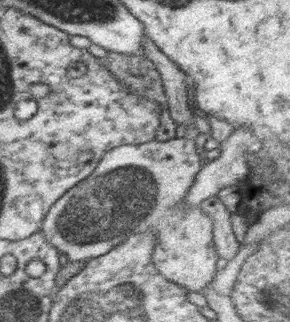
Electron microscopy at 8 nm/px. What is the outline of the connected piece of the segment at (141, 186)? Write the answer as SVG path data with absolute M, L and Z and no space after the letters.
M171 138L164 142L126 144L110 149L97 163L91 175L67 190L46 213L40 231L46 241L66 254L70 261L86 262L102 256L126 238L150 230L156 236L152 254L154 267L169 281L178 283L189 292L203 294L205 286L212 282L219 256L215 249L213 220L201 207L188 206L184 199L188 189L201 169L196 143L187 138Z

